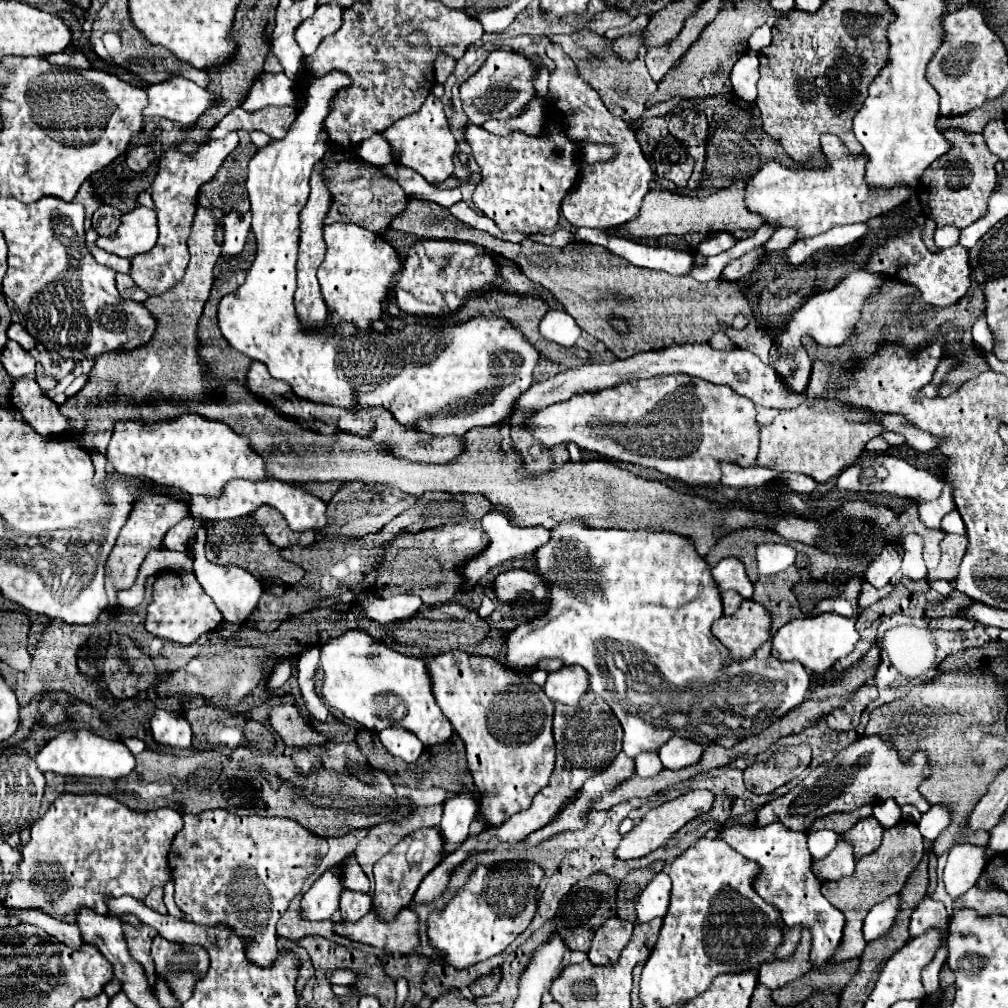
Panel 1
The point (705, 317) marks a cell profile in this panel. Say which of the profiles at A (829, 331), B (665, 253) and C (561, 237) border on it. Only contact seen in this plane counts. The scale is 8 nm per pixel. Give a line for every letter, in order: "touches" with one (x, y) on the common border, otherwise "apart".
A: touches (771, 351)
B: touches (629, 261)
C: touches (550, 246)

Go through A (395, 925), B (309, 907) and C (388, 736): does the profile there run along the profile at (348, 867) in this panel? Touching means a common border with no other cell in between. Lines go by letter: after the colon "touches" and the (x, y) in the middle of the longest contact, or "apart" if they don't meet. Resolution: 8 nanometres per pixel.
A: apart
B: touches (340, 877)
C: apart

